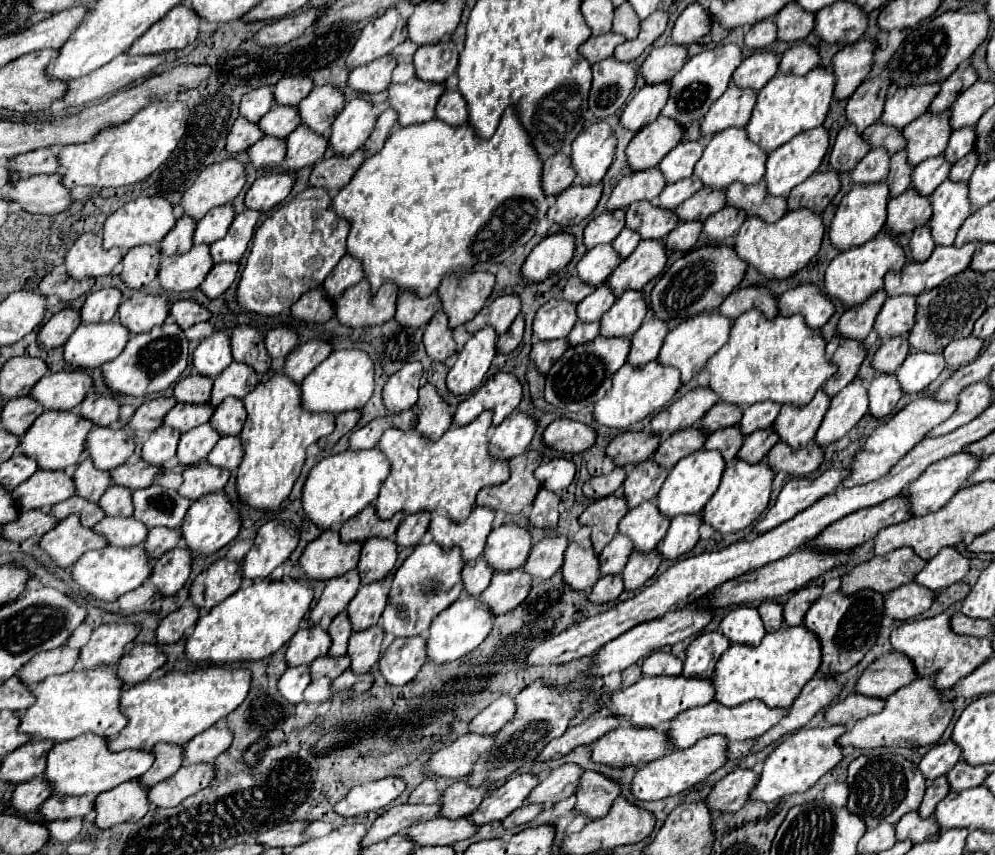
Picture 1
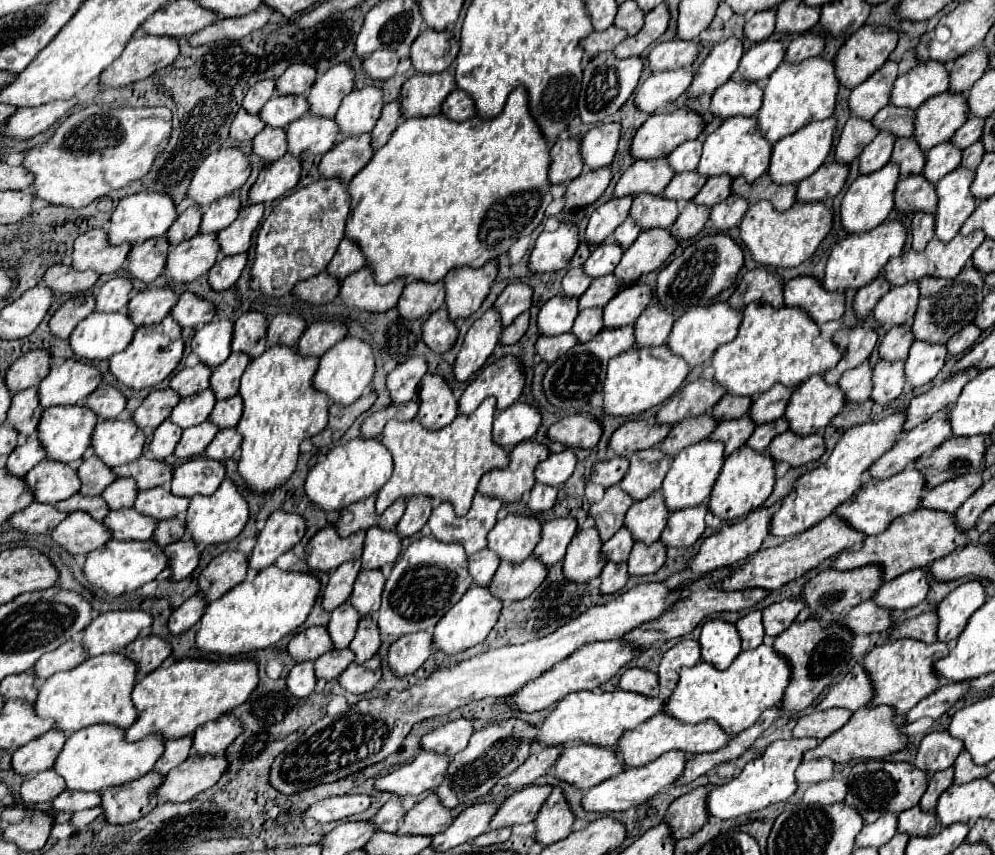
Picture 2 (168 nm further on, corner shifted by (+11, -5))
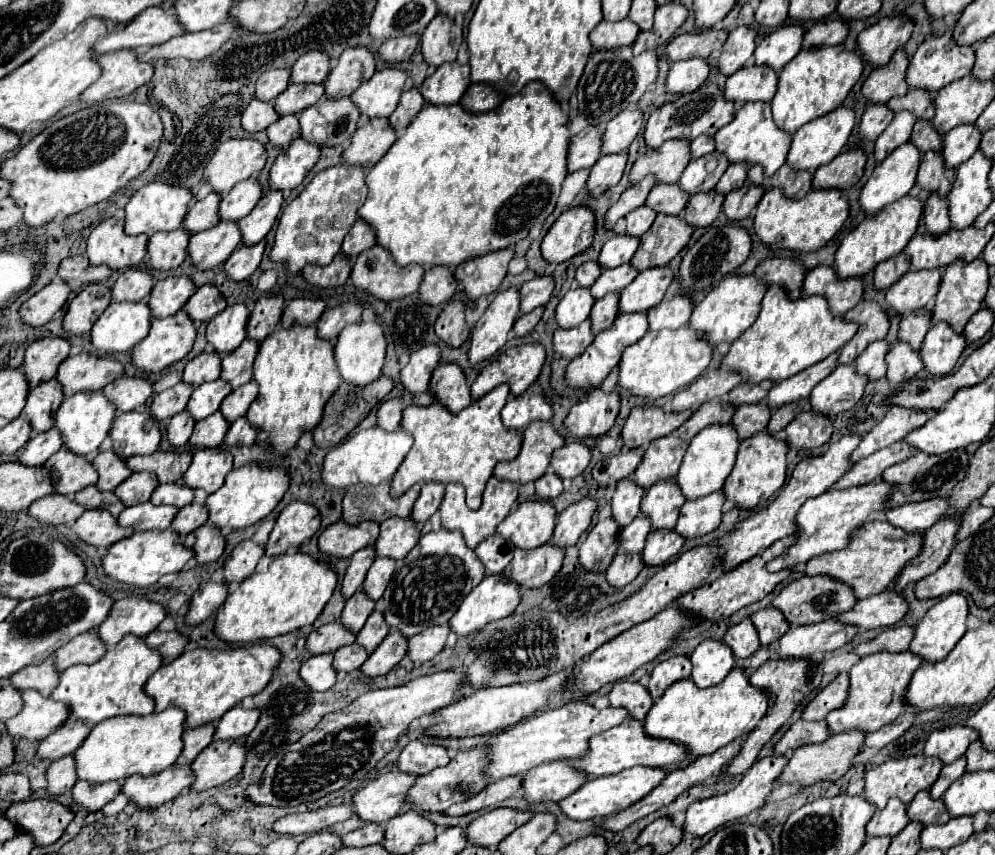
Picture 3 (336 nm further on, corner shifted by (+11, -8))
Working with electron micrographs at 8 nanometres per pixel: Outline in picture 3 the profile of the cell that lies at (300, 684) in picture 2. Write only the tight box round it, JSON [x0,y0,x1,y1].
[300,654,336,692]

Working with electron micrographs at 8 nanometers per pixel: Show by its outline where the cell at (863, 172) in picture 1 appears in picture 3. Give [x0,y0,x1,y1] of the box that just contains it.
[874,112,916,164]

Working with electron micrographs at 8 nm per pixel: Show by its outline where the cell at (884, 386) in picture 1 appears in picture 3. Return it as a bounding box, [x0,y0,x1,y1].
[886,342,922,388]

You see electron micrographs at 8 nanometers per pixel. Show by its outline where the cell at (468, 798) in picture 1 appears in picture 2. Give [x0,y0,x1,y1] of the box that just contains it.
[398,793,452,835]

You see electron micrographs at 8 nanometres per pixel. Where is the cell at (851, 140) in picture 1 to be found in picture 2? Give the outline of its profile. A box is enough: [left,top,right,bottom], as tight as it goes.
[834,117,878,163]

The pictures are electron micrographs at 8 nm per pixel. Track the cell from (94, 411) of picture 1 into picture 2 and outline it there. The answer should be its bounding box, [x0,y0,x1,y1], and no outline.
[86,385,126,419]

